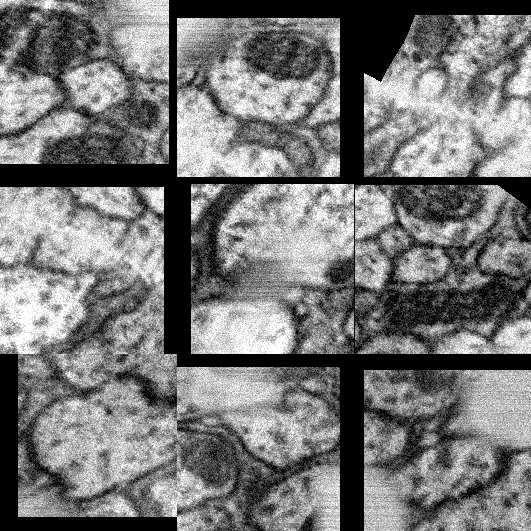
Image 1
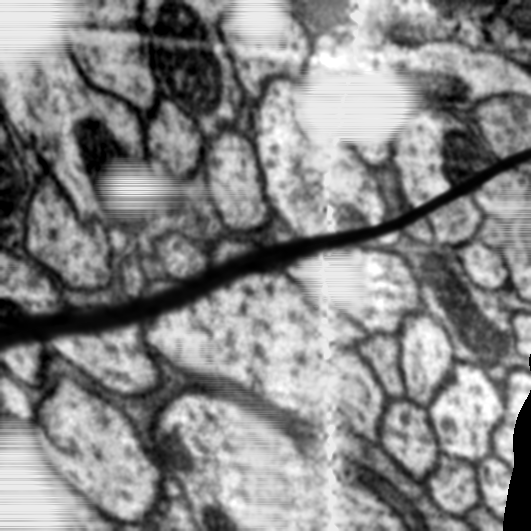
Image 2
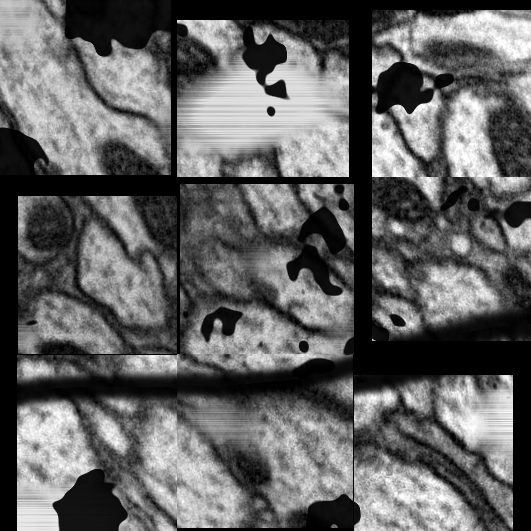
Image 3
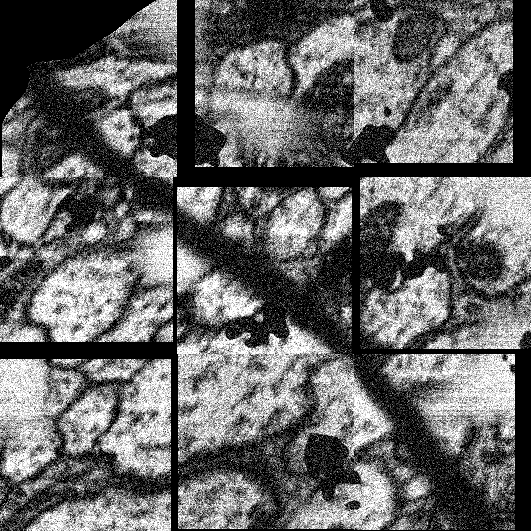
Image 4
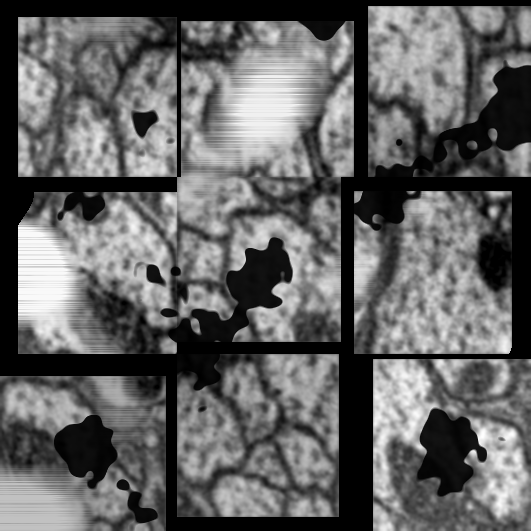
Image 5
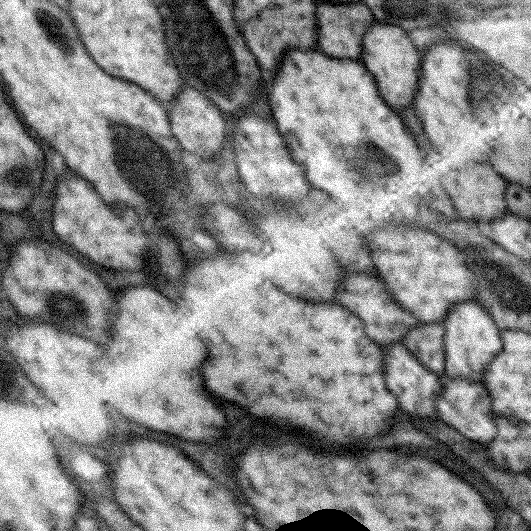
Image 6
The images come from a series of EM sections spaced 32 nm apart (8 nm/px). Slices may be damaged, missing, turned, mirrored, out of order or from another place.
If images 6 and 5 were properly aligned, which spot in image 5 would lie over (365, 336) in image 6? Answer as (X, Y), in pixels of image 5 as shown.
(280, 404)

